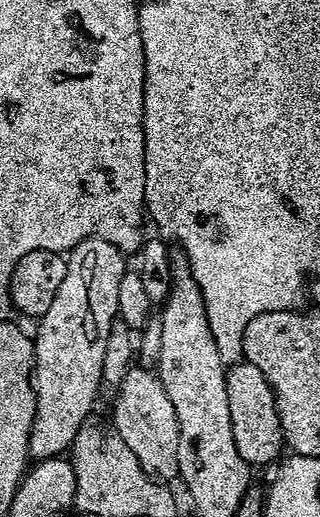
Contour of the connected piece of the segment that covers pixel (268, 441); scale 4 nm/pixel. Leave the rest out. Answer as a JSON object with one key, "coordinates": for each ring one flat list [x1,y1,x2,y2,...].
{"coordinates":[[246,360,228,365,226,371,229,420,233,420,233,444,237,444,241,460,245,460,252,468,267,466,271,461,274,463,284,453,282,450,285,450,285,443,275,403,275,393,269,380,261,376,261,368]]}

